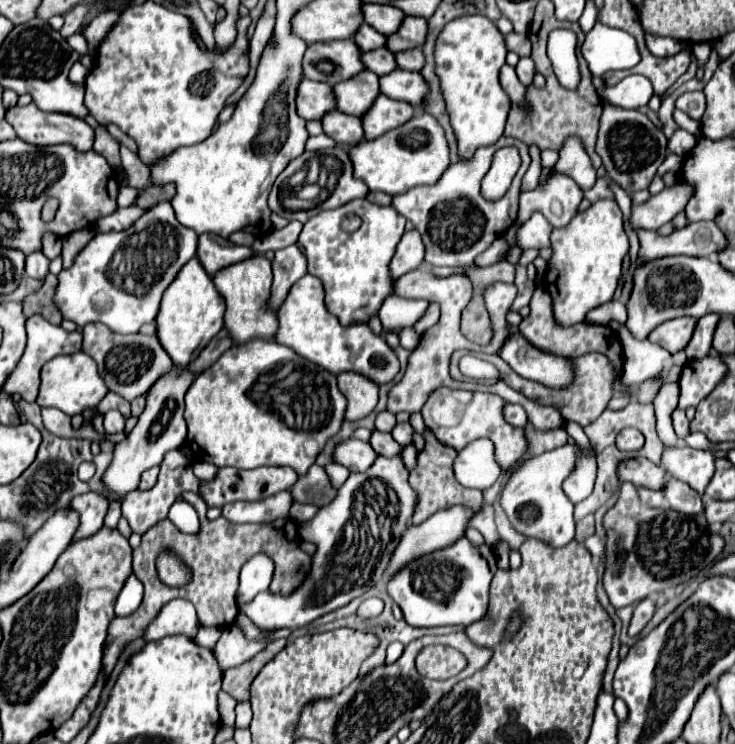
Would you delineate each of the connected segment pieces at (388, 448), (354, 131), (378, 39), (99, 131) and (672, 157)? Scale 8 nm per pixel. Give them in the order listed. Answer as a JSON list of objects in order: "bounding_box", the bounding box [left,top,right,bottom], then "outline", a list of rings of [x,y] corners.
[{"bounding_box":[370,430,402,454],"outline":[[[372,430],[372,436],[370,436],[370,446],[376,450],[376,454],[400,454],[402,446],[396,446],[396,440],[386,434],[386,432],[380,432],[380,430]]]},{"bounding_box":[320,110,364,146],"outline":[[[330,110],[324,114],[320,122],[322,122],[324,134],[336,140],[340,146],[354,146],[364,138],[362,122],[356,116],[342,114],[338,110]]]},{"bounding_box":[354,24,384,52],"outline":[[[362,24],[356,34],[354,34],[354,42],[356,46],[362,50],[362,52],[368,52],[368,50],[374,50],[374,48],[380,48],[384,46],[384,36],[376,30],[372,30],[372,26],[368,24]]]},{"bounding_box":[94,124,122,172],"outline":[[[98,124],[98,126],[96,126],[94,150],[96,150],[98,154],[102,154],[102,156],[108,160],[108,164],[110,164],[116,172],[122,170],[122,168],[120,168],[120,154],[118,154],[118,148],[120,148],[118,140],[108,134],[106,126],[100,126],[100,124]]]},{"bounding_box":[658,154,682,174],"outline":[[[668,154],[666,162],[660,166],[658,174],[666,174],[666,172],[678,172],[682,168],[682,156],[676,156],[676,154]]]}]

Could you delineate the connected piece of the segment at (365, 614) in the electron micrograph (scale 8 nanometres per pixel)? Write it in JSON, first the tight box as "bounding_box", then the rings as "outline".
{"bounding_box":[358,598,382,618],"outline":[[[366,598],[362,604],[360,604],[360,608],[358,608],[358,616],[360,618],[374,618],[374,616],[378,616],[382,612],[382,600],[380,598]]]}

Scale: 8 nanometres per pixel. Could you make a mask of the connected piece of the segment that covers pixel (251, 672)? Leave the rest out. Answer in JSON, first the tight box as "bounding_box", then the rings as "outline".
{"bounding_box":[222,638,286,700],"outline":[[[280,638],[280,640],[274,640],[270,642],[260,654],[256,654],[256,658],[240,664],[240,666],[234,666],[234,668],[228,668],[224,672],[224,678],[222,678],[222,690],[228,692],[232,698],[236,700],[250,700],[248,698],[248,688],[252,684],[252,678],[266,666],[268,660],[272,660],[282,648],[286,646],[286,638]]]}

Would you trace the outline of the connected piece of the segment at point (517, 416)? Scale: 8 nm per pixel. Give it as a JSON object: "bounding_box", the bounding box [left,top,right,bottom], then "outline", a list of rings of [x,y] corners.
{"bounding_box":[502,404,528,428],"outline":[[[504,404],[502,408],[502,414],[504,414],[504,420],[516,428],[524,428],[528,424],[528,418],[524,414],[524,408],[522,406],[516,406],[516,404]]]}

